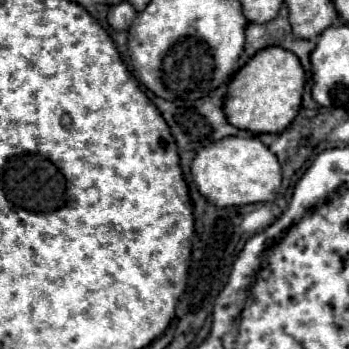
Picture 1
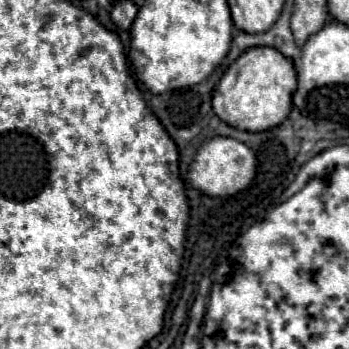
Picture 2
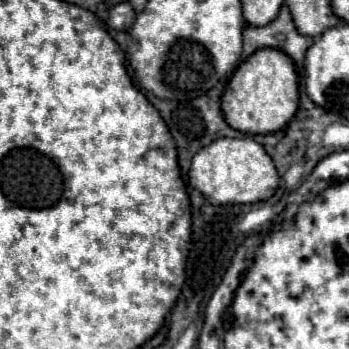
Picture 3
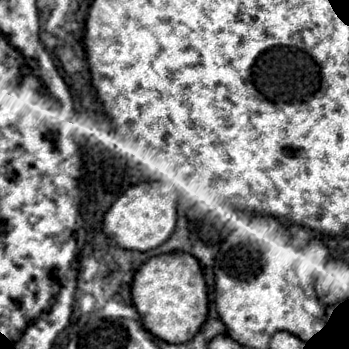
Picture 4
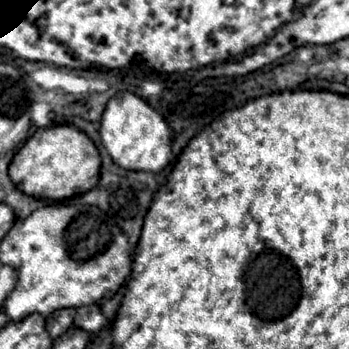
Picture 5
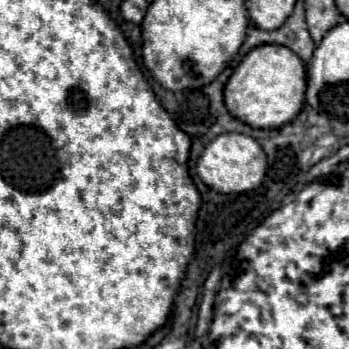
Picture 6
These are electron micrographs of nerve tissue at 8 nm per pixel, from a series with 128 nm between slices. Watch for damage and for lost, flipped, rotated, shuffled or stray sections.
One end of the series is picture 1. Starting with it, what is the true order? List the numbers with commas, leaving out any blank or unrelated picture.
1, 3, 5, 4, 6, 2

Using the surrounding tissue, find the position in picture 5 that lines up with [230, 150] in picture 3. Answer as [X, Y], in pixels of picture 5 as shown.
[120, 149]

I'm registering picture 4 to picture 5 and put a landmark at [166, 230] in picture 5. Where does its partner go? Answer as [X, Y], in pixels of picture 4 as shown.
[226, 180]

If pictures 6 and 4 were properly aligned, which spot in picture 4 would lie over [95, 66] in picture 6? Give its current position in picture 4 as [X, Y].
[305, 188]

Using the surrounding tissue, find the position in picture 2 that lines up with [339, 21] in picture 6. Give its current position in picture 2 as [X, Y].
[328, 23]

